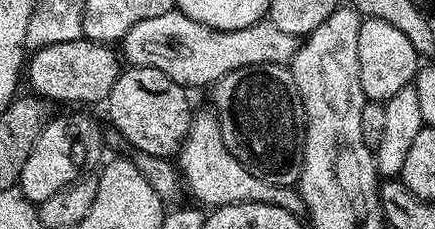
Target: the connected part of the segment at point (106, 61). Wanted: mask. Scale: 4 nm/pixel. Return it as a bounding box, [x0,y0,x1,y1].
[28,37,120,103]

